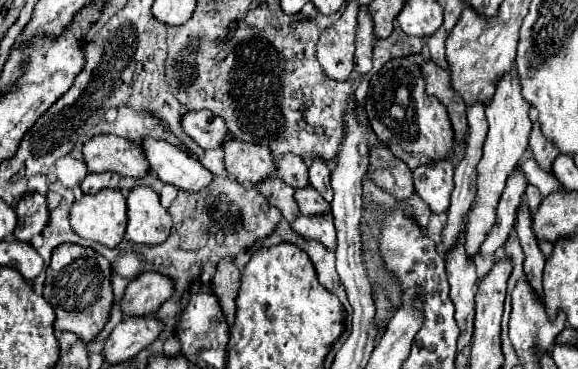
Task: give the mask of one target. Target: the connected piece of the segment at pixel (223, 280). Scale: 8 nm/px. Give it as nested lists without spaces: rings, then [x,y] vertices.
[[[221,259],[213,277],[213,293],[217,293],[225,321],[231,325],[235,319],[235,297],[239,291],[239,271],[233,259]]]

